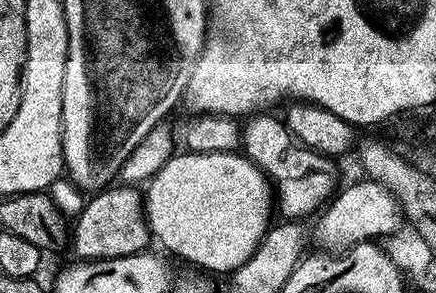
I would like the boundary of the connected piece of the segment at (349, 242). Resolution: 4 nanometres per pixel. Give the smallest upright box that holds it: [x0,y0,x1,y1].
[313,178,403,254]

